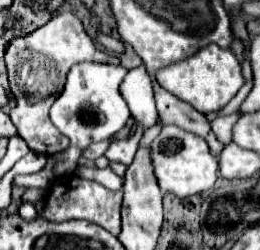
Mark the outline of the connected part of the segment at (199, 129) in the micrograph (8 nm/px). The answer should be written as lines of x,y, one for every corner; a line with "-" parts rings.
153,78
153,90
155,90
155,100
157,100
157,110
159,116
163,120
163,124
173,124
179,126
183,130
191,130
193,134
205,138
205,142
209,144
209,148
213,150
213,154
221,154
223,144
217,140
217,136
211,130
211,122
207,120
205,114
197,112
193,106
181,102
179,98
175,98
173,94
169,94
167,90
163,90
157,80

